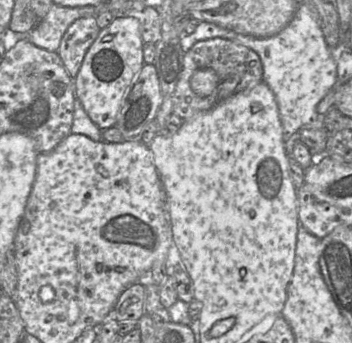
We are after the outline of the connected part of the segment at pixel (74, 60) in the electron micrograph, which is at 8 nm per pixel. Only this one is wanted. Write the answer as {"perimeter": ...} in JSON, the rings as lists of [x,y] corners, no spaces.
{"perimeter":[[[89,16],[75,20],[64,33],[57,53],[71,78],[78,74],[84,56],[100,30],[96,17]]]}

